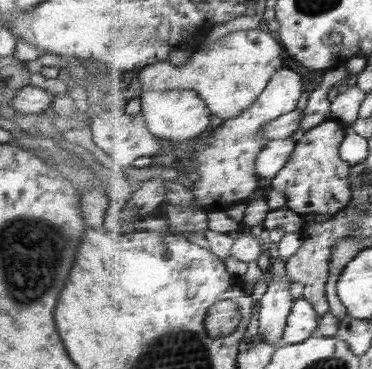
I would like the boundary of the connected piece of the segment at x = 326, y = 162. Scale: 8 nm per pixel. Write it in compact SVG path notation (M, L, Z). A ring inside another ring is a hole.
M331 118L318 125L316 128L305 133L304 137L298 141L298 147L288 167L284 168L272 181L272 187L278 191L285 191L288 196L287 206L304 216L308 213L330 213L339 217L348 206L351 205L352 187L350 187L350 173L352 173L352 164L346 163L342 159L341 148L347 137L347 127L341 121Z

